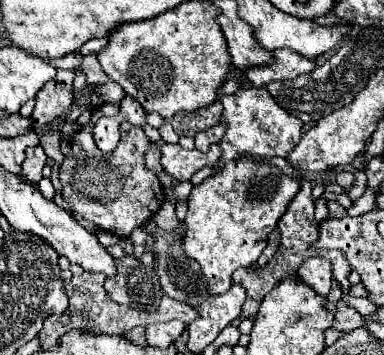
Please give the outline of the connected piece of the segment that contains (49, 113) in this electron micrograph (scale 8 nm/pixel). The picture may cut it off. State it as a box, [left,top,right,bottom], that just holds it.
[31,70,75,130]

